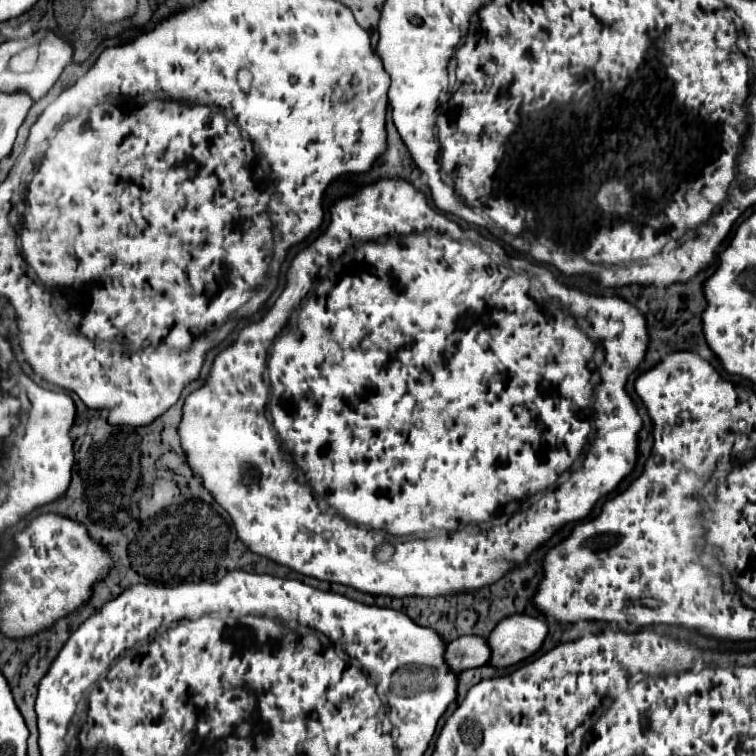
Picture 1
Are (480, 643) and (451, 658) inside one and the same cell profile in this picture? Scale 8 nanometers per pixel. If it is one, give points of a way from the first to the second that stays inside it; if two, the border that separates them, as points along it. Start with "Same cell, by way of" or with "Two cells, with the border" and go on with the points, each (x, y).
Same cell, by way of (464, 647)

